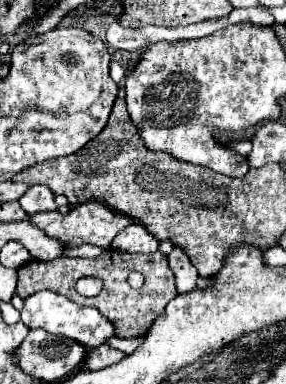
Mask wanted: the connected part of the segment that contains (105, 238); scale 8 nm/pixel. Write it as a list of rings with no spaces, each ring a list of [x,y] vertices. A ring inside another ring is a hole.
[[[94,199],[72,207],[66,215],[59,211],[42,211],[42,213],[28,215],[28,221],[34,223],[38,229],[42,229],[52,239],[56,239],[62,247],[66,247],[66,245],[82,245],[82,243],[90,243],[90,245],[98,245],[98,247],[110,247],[112,239],[122,229],[126,229],[128,225],[134,223],[134,219],[130,215],[116,213],[108,205],[104,205],[100,201],[94,201]]]

